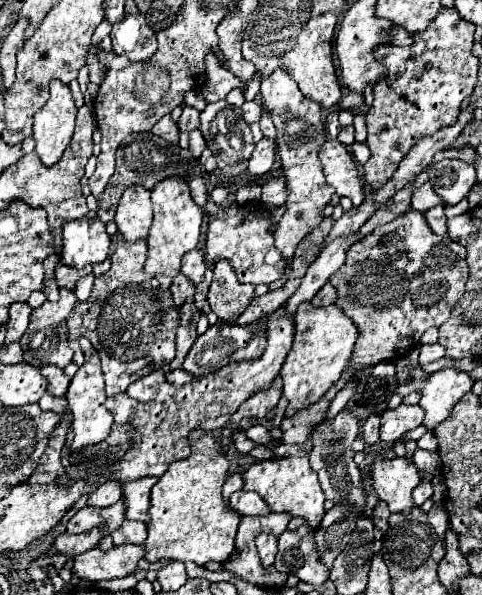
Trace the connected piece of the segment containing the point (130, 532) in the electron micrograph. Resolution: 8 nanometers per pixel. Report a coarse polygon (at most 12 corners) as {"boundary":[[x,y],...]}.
{"boundary":[[124,520],[114,544],[144,544],[146,524]]}

